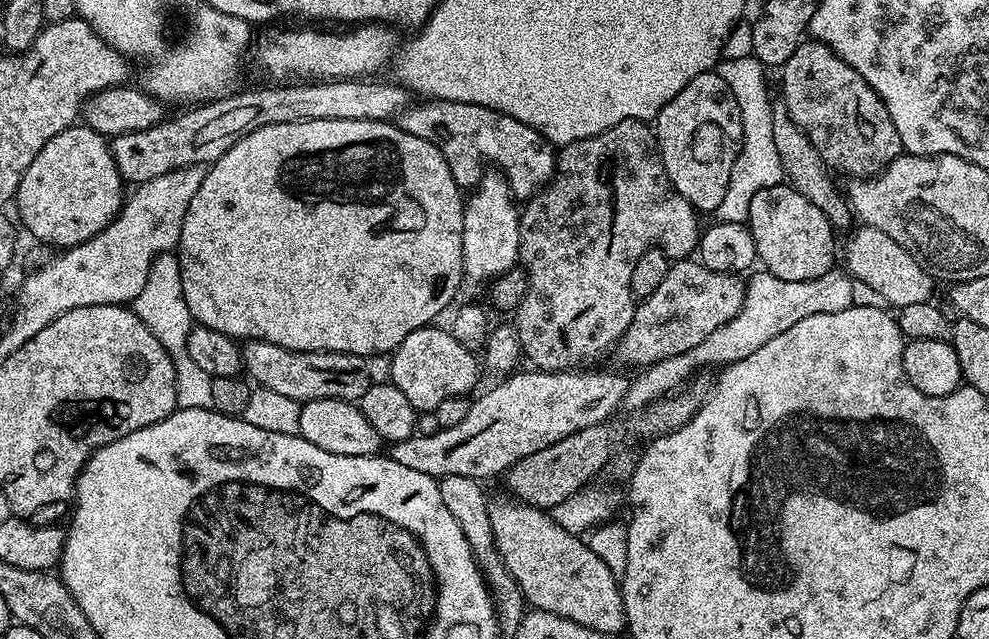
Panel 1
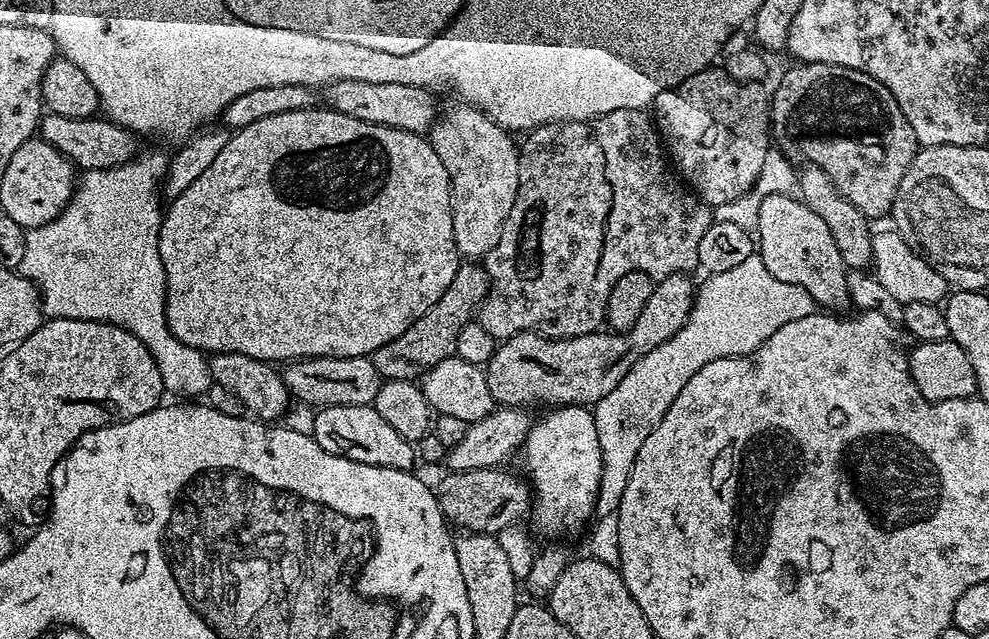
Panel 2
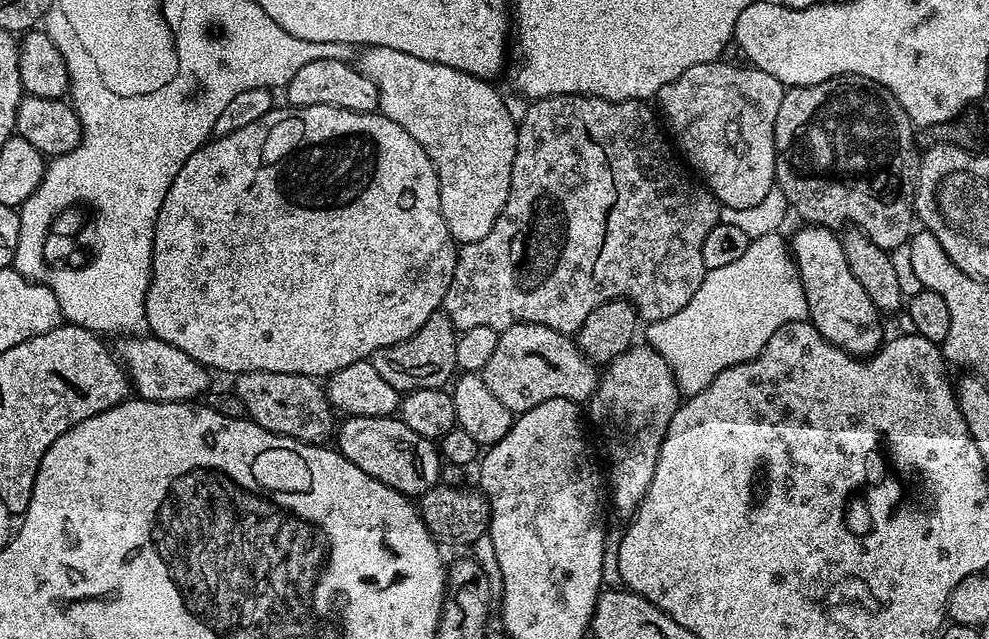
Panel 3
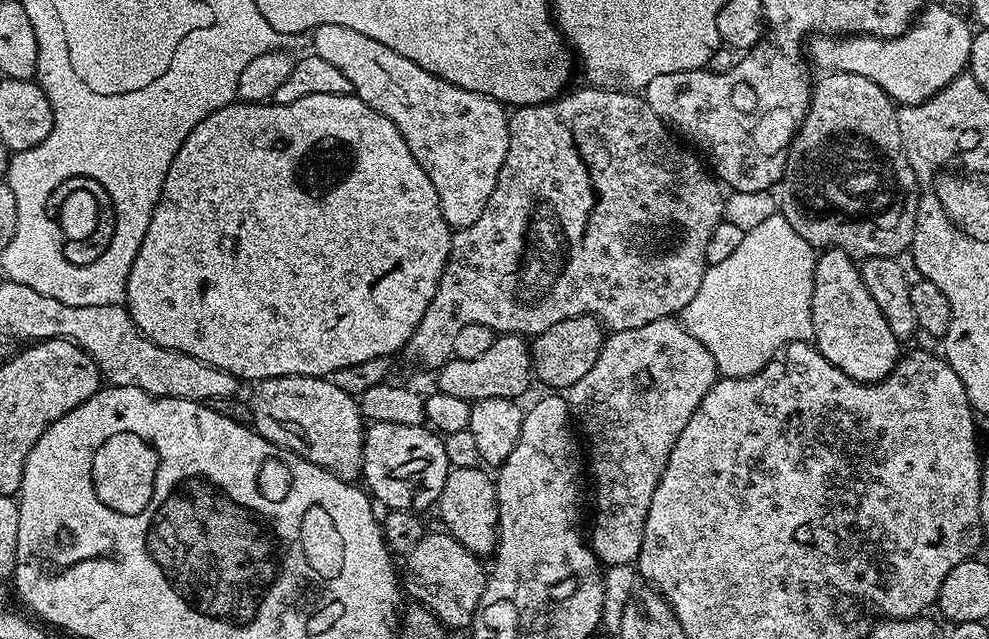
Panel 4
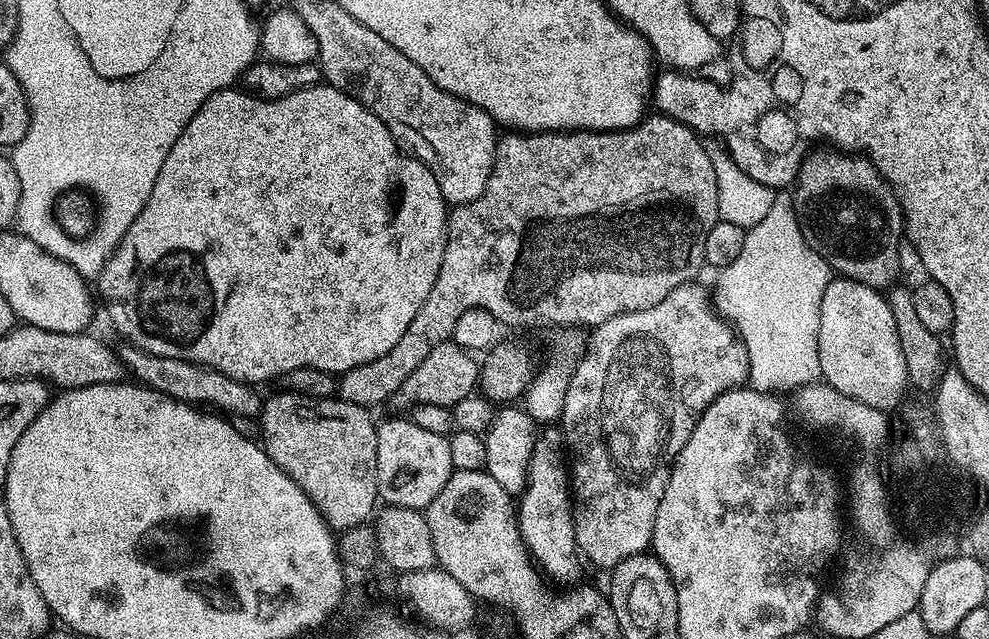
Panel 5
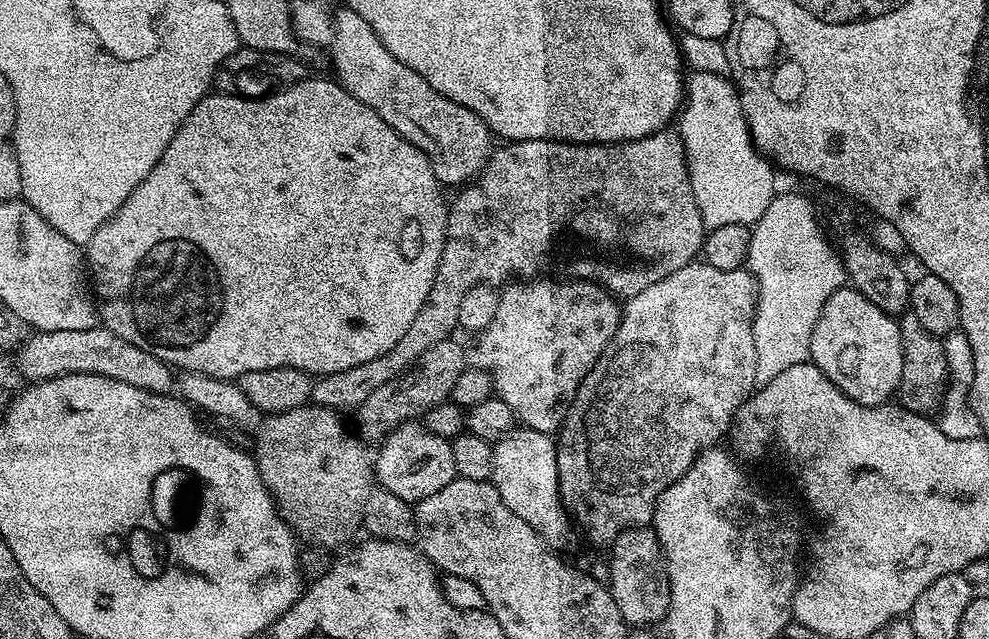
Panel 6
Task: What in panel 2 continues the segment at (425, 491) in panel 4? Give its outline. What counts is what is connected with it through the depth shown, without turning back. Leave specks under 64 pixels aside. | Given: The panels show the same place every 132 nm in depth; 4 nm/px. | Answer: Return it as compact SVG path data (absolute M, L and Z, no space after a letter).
M371 404L330 406L319 409L313 416L316 417L312 420L310 435L318 442L318 446L322 446L322 450L330 454L370 466L393 468L403 472L415 469L415 464L418 464L418 452L413 441L402 438L402 434L393 430Z

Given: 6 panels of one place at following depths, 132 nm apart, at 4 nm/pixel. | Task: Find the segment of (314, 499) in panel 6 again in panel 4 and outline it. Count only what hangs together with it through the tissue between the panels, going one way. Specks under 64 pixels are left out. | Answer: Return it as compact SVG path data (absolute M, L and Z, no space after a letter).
M275 376L259 381L253 388L256 389L252 392L252 398L250 397L251 427L255 428L262 438L287 452L314 462L320 468L332 472L339 480L352 482L363 473L366 421L360 415L357 397L346 394L346 390L338 390L338 386L334 386L331 379L322 376Z

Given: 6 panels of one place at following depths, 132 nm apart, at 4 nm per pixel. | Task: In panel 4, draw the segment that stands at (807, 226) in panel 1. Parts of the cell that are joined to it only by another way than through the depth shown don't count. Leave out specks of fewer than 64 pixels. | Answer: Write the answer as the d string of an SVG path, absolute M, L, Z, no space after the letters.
M827 247L816 257L812 298L816 349L842 374L863 384L875 384L892 372L898 359L896 335L886 326L881 310L870 298L853 257Z

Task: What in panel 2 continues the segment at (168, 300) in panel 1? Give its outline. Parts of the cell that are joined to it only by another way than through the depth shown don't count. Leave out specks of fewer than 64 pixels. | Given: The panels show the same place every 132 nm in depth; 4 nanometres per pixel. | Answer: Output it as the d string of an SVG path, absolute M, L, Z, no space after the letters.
M148 152L137 155L128 161L127 164L121 164L119 168L93 168L83 173L78 187L72 194L72 201L62 210L62 214L57 220L51 220L49 224L43 224L37 228L27 229L24 233L24 257L18 269L20 275L31 280L37 288L40 289L40 299L44 309L44 315L48 318L61 320L70 318L71 320L97 320L103 324L117 324L120 328L125 328L134 338L138 338L150 350L152 357L158 362L158 370L164 379L165 393L174 395L176 398L200 398L207 393L207 390L214 383L210 370L208 369L208 356L199 352L196 348L186 346L170 334L170 326L166 322L166 270L162 266L162 254L160 253L160 224L164 220L162 204L161 184L165 172L168 171L169 157L163 156L160 152Z

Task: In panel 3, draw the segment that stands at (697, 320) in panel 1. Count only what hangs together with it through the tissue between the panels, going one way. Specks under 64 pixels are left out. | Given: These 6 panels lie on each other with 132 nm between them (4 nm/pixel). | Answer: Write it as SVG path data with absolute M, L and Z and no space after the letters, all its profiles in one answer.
M515 324L503 329L498 338L498 346L494 350L494 358L486 362L482 373L486 382L486 390L509 408L513 414L526 410L534 410L534 406L542 406L542 402L550 402L550 398L566 398L577 402L587 402L596 393L598 368L581 352L571 335L554 330L541 324Z

